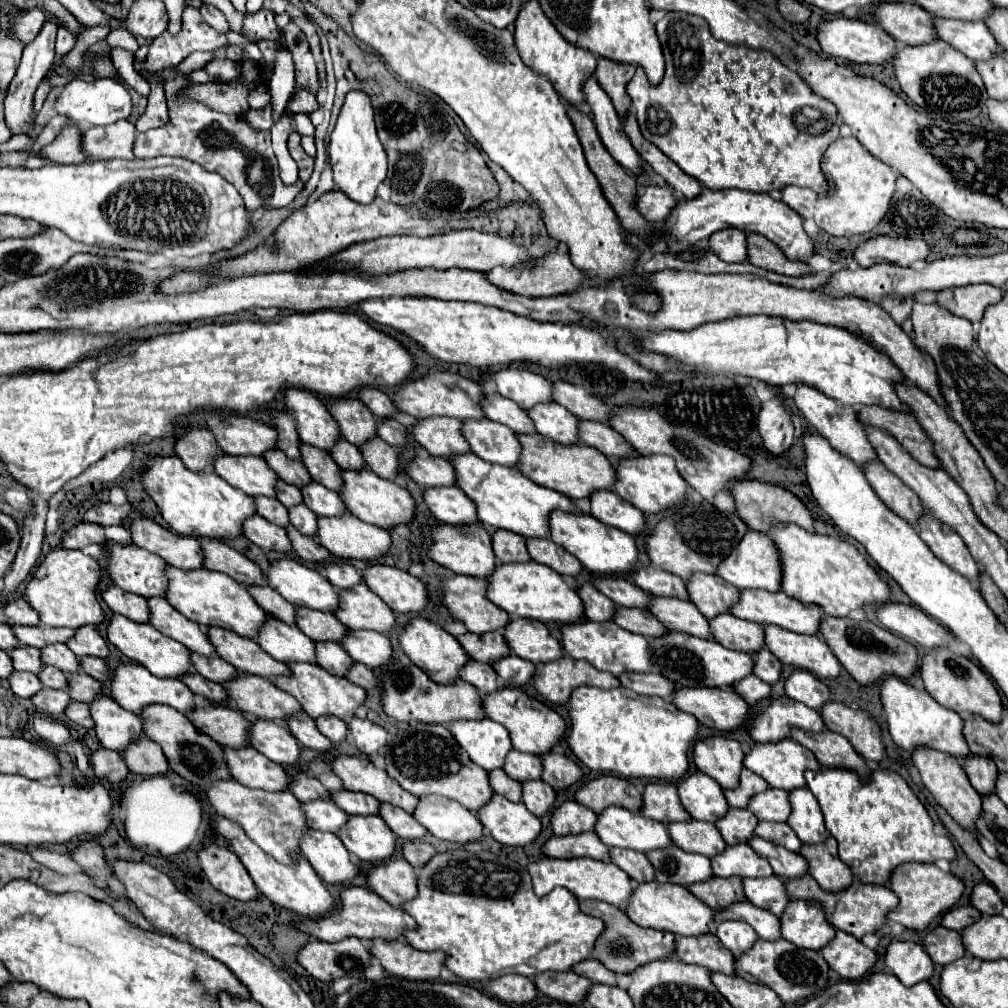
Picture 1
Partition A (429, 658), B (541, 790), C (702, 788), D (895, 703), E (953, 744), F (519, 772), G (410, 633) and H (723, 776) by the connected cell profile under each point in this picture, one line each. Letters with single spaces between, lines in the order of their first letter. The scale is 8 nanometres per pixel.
A G
B
C
D E
F
H

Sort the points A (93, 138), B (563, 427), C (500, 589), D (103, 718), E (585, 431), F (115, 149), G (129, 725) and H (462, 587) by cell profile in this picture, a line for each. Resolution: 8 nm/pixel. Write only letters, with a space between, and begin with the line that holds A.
A F
B
C
D G
E
H

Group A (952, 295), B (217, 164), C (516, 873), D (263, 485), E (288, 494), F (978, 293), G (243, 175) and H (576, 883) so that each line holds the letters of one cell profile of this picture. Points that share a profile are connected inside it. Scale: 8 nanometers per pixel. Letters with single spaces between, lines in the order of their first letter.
A F
B G
C
D
E
H

